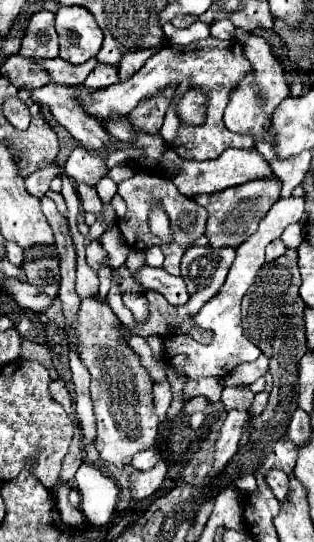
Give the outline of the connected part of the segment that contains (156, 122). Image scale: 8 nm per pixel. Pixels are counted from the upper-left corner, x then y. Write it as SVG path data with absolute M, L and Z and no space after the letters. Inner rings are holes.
M170 88L170 92L166 92L166 96L160 96L158 100L142 100L134 112L128 114L128 120L132 122L132 126L140 134L158 133L163 125L172 94L174 94L174 88Z

